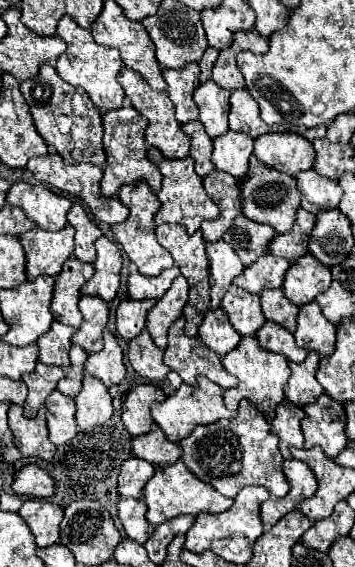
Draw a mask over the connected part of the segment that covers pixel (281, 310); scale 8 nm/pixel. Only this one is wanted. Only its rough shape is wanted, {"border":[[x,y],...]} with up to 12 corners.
{"border":[[281,289],[263,291],[267,321],[295,333],[299,307]]}

